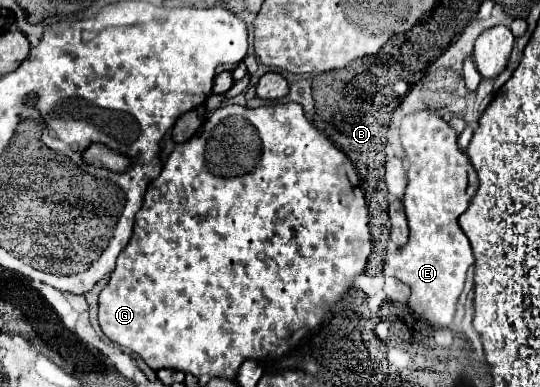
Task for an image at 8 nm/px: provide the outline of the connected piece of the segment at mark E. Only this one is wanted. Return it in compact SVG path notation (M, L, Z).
M432 111L406 115L400 125L400 137L410 161L408 187L402 199L410 225L410 239L404 247L386 257L384 273L410 287L408 307L416 315L432 325L448 327L464 289L466 271L474 263L470 241L462 233L458 217L468 209L478 189L478 177L468 155L458 149L456 131L440 115Z

